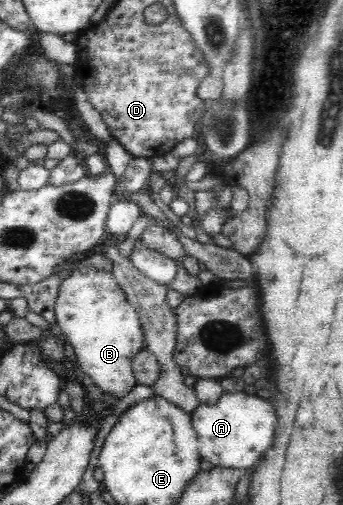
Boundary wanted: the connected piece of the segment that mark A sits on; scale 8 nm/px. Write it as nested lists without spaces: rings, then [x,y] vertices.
[[[224,392],[216,403],[200,403],[191,414],[191,423],[197,434],[199,455],[212,462],[214,467],[248,469],[252,462],[260,460],[268,442],[272,442],[272,426],[276,426],[276,414],[266,400],[248,396],[244,392]]]

